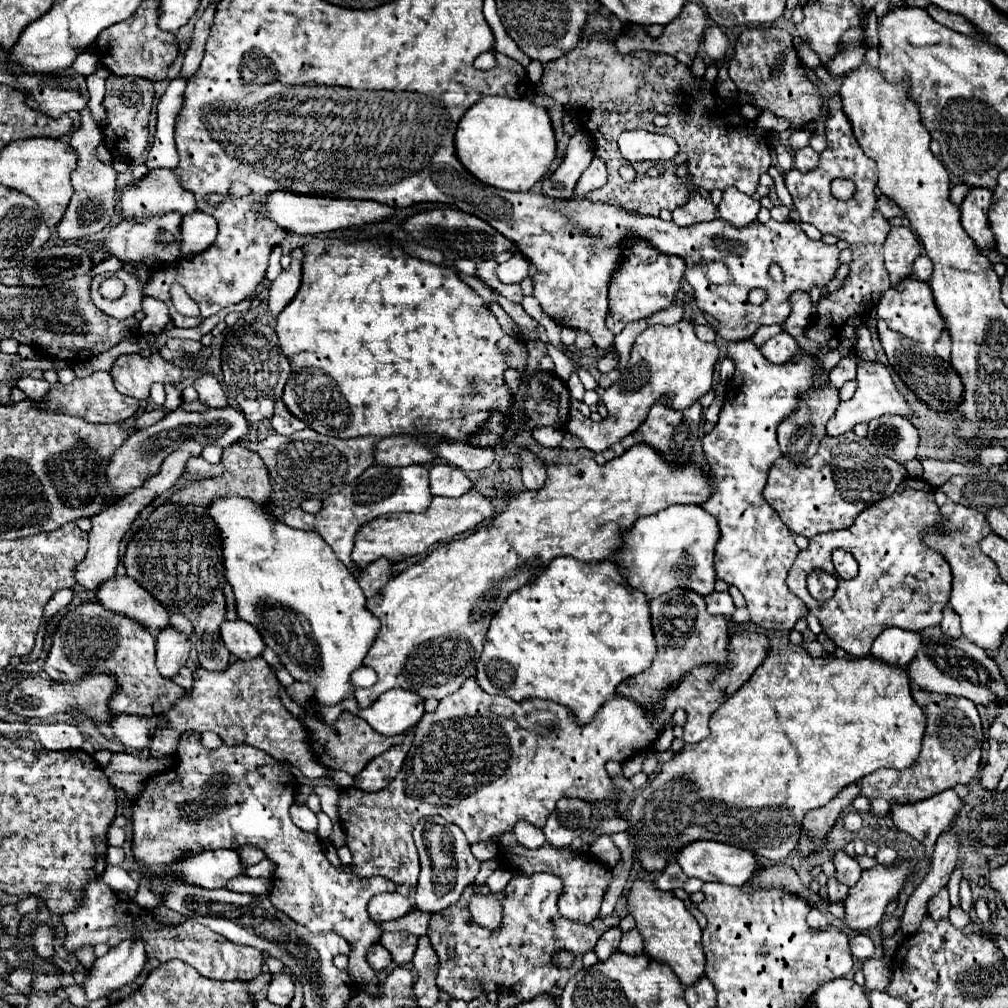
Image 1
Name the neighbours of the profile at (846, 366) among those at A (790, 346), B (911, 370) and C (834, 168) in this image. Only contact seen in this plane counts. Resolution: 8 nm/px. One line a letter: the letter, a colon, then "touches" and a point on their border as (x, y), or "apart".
A: apart
B: apart
C: touches (840, 361)

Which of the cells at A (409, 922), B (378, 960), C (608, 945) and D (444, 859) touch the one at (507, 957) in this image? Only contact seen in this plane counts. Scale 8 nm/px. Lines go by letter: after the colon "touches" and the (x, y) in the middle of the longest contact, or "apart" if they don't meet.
A: touches (427, 924)
B: apart
C: touches (603, 934)
D: touches (447, 907)

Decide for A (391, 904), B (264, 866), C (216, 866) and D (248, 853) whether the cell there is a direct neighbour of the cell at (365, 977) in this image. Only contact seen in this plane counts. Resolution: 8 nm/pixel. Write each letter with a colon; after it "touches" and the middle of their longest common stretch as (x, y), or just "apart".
A: touches (368, 902)
B: touches (274, 863)
C: touches (200, 852)
D: touches (253, 846)

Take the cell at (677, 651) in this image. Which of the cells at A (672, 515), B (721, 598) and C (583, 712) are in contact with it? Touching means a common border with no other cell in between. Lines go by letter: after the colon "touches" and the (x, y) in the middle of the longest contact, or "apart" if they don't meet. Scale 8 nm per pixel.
A: touches (680, 587)
B: touches (710, 612)
C: touches (655, 644)

